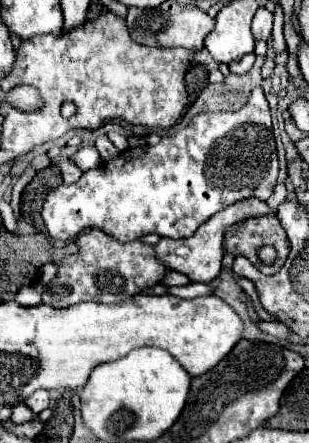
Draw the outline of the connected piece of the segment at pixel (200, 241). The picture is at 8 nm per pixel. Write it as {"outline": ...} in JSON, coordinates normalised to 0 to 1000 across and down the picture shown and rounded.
{"outline":[[[806,447],[806,451],[780,451],[767,460],[735,465],[728,474],[689,483],[663,506],[650,506],[638,515],[638,524],[612,537],[592,542],[553,542],[553,537],[521,537],[495,560],[502,560],[502,578],[515,582],[515,591],[528,591],[534,600],[547,600],[547,609],[586,614],[599,619],[618,637],[657,637],[676,641],[689,637],[709,614],[715,614],[715,587],[722,587],[722,533],[728,533],[728,515],[741,506],[767,506],[780,497],[799,497],[812,488],[864,488],[877,483],[877,470],[864,465],[864,456],[845,456],[832,447]]]}

